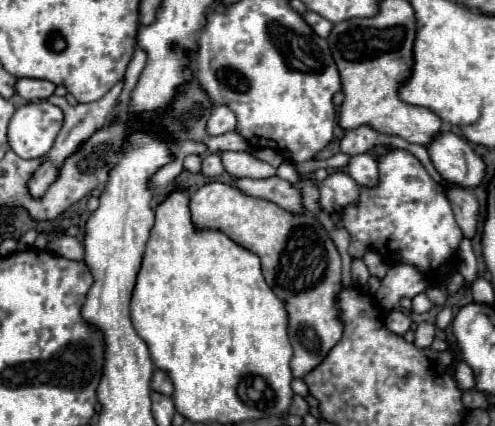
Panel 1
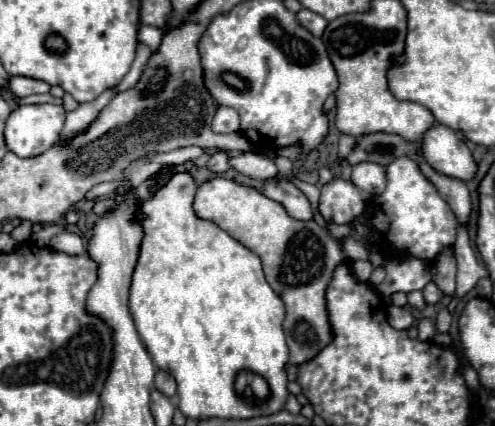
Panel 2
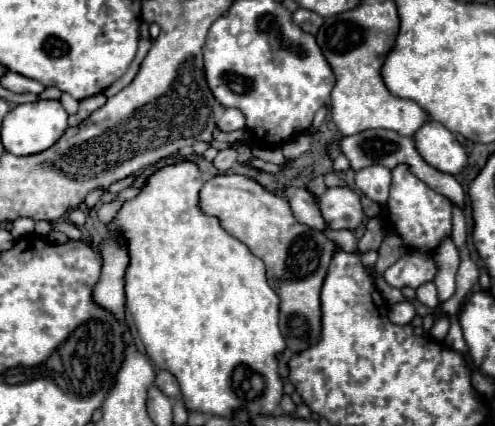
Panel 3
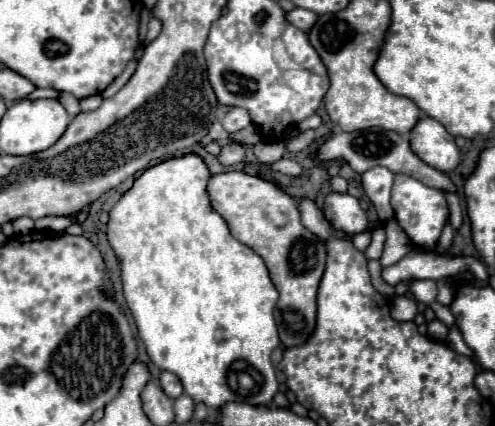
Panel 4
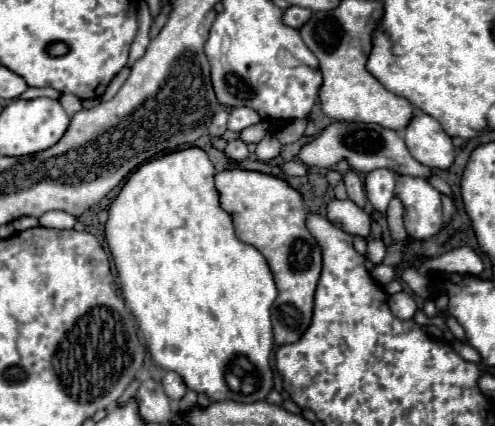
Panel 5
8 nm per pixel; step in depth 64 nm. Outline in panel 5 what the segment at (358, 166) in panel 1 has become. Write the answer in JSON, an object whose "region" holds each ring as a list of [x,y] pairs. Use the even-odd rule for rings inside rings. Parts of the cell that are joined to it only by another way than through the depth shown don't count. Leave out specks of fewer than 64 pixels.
{"region":[[[386,168],[368,172],[368,176],[364,180],[366,196],[372,202],[374,210],[378,210],[380,214],[386,214],[386,208],[394,196],[394,182],[396,182],[394,172],[386,170]]]}

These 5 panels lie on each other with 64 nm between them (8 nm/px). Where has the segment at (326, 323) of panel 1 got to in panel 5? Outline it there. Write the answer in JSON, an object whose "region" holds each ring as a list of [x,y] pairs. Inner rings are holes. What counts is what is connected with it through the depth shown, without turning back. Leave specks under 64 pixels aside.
{"region":[[[240,168],[218,172],[214,184],[220,196],[220,208],[232,216],[238,240],[258,248],[272,270],[278,288],[278,298],[272,304],[276,344],[298,342],[310,326],[314,290],[322,272],[322,250],[306,228],[302,196],[280,178]]]}

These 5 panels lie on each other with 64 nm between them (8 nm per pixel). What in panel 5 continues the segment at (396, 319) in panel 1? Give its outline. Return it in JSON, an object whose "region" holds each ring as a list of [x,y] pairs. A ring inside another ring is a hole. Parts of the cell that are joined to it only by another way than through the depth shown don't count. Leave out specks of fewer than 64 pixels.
{"region":[[[398,292],[398,294],[392,294],[388,296],[388,306],[392,310],[392,314],[400,320],[410,320],[416,312],[416,302],[410,294],[406,292]]]}

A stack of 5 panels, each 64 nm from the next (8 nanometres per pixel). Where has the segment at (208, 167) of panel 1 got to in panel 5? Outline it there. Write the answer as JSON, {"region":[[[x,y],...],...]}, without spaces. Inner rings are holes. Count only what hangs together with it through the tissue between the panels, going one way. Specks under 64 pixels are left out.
{"region":[[[232,140],[232,142],[228,142],[226,144],[226,148],[224,148],[224,154],[228,156],[228,158],[232,158],[232,160],[236,160],[236,162],[242,162],[246,156],[248,156],[248,146],[242,142],[242,140]]]}

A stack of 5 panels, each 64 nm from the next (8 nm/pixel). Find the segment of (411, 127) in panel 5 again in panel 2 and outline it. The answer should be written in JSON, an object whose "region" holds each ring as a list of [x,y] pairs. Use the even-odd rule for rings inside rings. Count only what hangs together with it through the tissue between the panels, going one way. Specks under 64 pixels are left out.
{"region":[[[436,124],[432,126],[422,142],[426,162],[440,174],[456,180],[472,180],[476,176],[478,164],[472,158],[470,148],[460,140],[454,130]]]}

